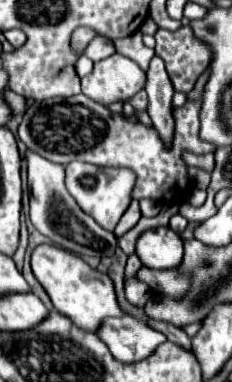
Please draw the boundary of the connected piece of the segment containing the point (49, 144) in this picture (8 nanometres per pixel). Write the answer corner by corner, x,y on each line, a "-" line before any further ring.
74,95
68,99
54,97
34,103
26,109
22,123
18,125
20,141
34,153
46,157
52,163
68,165
70,161
86,161
98,167
126,167
136,173
134,199
156,199
162,203
186,203
192,183
188,179
182,151
212,153
214,145
204,143
198,137
200,131
200,101
186,101
184,107
174,109
176,133
172,149
166,149
158,131
142,123
130,123
118,113
110,113
104,105
90,101
86,95

